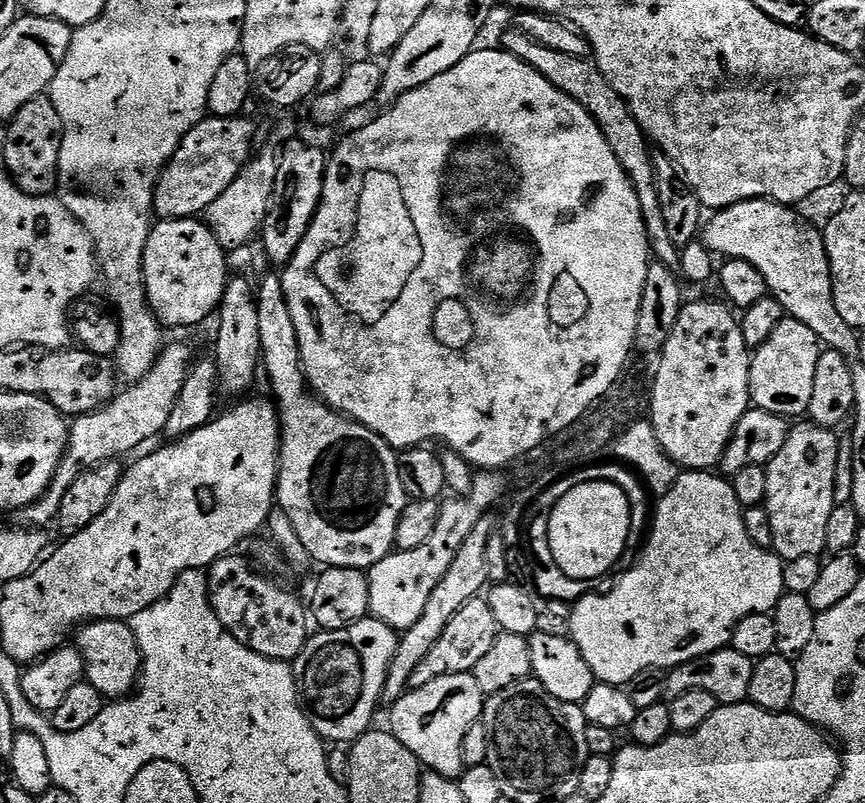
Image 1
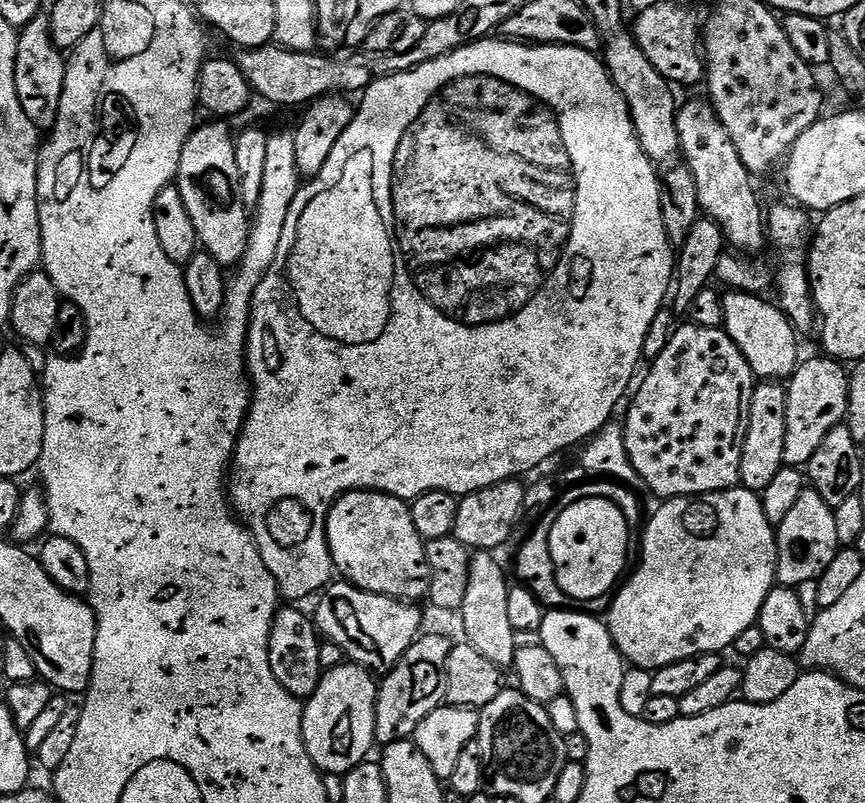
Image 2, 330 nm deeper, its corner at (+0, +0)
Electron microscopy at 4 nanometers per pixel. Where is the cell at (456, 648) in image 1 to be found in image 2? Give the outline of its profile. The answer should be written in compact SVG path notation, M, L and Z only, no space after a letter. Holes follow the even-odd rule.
M432 632L421 635L406 650L397 663L389 667L378 684L376 701L376 744L393 744L395 740L415 737L418 726L426 714L434 714L446 700L444 695L444 671L453 641Z

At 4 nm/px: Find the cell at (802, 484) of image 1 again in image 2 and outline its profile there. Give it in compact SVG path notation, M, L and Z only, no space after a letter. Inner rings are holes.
M805 487L802 498L782 518L776 533L776 578L783 587L797 589L802 582L819 580L820 576L834 562L841 549L838 529L834 526L834 508L827 504L816 489Z

